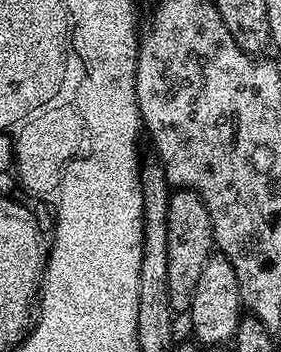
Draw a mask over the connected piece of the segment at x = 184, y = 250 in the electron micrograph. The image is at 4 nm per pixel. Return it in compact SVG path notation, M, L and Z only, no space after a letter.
M172 190L167 229L171 310L175 313L186 312L191 306L193 289L197 289L197 281L201 278L201 269L205 269L205 261L209 261L209 257L216 250L213 225L209 221L209 209L205 209L196 191Z

